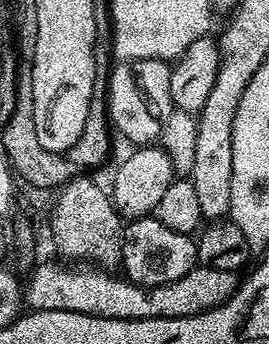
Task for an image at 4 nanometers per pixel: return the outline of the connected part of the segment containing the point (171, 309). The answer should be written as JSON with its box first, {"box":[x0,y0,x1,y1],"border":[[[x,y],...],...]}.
{"box":[22,263,238,319],"border":[[[60,263],[64,265],[40,265],[37,264],[35,268],[27,274],[26,284],[23,286],[22,292],[24,299],[29,310],[35,311],[38,309],[45,309],[46,311],[74,311],[75,313],[81,313],[82,315],[94,315],[95,317],[105,317],[106,319],[158,319],[159,317],[189,317],[190,315],[198,315],[204,312],[206,309],[213,309],[218,307],[226,299],[230,299],[232,294],[236,292],[238,288],[238,277],[236,273],[230,271],[218,271],[217,269],[211,269],[202,264],[197,264],[196,268],[186,271],[186,275],[182,275],[182,279],[178,279],[174,283],[166,283],[165,285],[159,285],[158,287],[144,288],[142,285],[136,285],[134,282],[128,280],[127,276],[119,275],[120,277],[112,277],[113,275],[109,270],[101,269],[99,267],[73,267],[68,263]]]}

